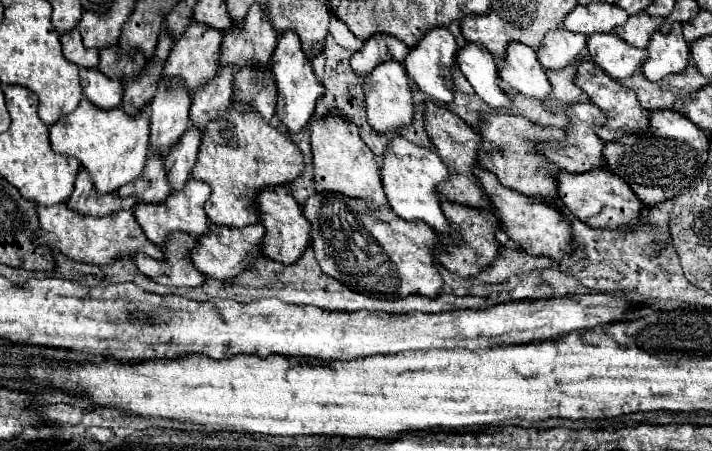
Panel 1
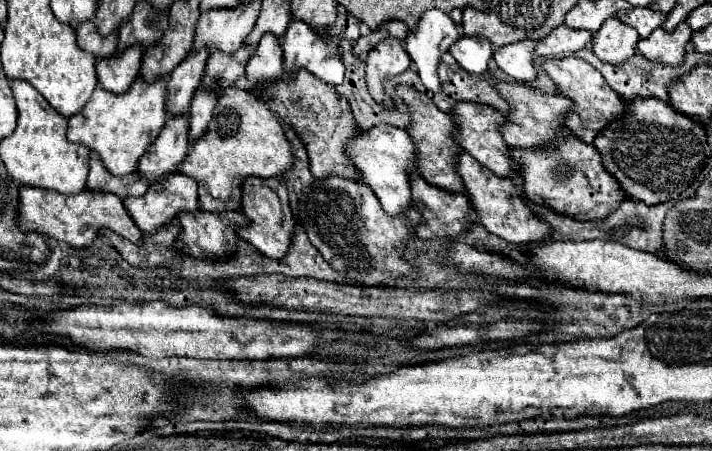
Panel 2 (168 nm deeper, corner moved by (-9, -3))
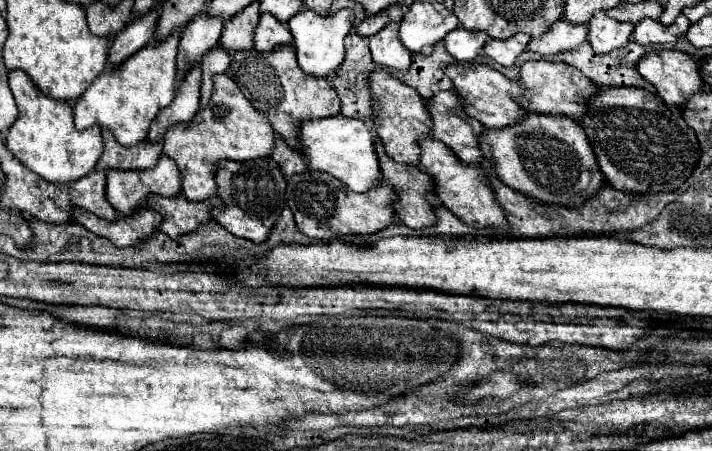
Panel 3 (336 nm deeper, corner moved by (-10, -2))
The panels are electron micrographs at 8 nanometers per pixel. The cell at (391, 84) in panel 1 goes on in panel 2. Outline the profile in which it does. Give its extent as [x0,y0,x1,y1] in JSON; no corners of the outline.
[367,39,411,109]

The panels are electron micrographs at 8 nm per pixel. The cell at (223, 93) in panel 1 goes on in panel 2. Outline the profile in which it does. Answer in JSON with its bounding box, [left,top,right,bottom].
[203,45,255,91]

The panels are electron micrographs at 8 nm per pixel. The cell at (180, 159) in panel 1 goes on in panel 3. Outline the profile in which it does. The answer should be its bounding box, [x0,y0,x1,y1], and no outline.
[200,44,230,108]

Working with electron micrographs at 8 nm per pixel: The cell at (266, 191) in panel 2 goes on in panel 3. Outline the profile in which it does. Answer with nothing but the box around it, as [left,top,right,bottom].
[212,158,286,244]

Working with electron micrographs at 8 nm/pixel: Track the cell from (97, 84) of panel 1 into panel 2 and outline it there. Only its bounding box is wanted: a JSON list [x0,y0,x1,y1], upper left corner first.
[95,49,143,95]

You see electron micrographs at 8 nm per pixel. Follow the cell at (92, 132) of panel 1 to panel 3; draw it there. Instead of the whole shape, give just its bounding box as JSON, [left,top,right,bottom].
[74,32,180,146]

